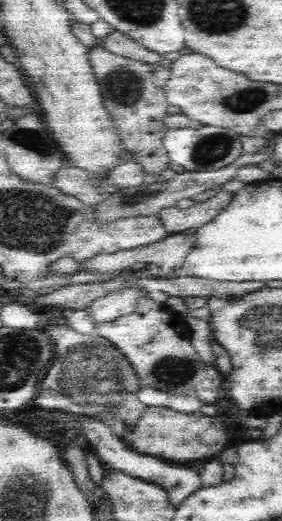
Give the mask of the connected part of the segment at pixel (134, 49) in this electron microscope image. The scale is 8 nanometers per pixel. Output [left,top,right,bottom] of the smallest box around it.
[96,30,163,65]

